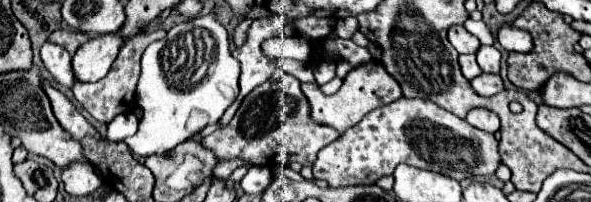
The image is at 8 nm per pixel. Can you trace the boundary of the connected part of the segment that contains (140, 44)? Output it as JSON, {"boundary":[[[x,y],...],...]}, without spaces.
{"boundary":[[[155,30],[155,32],[141,32],[137,34],[135,38],[129,38],[117,60],[113,62],[109,74],[97,82],[75,82],[73,86],[73,94],[75,94],[75,100],[99,122],[103,124],[109,124],[115,116],[119,114],[125,114],[125,112],[133,112],[135,108],[135,86],[137,86],[137,80],[139,80],[139,74],[141,74],[141,66],[139,66],[139,60],[141,60],[141,54],[143,50],[155,42],[155,40],[161,40],[165,36],[165,30]]]}

